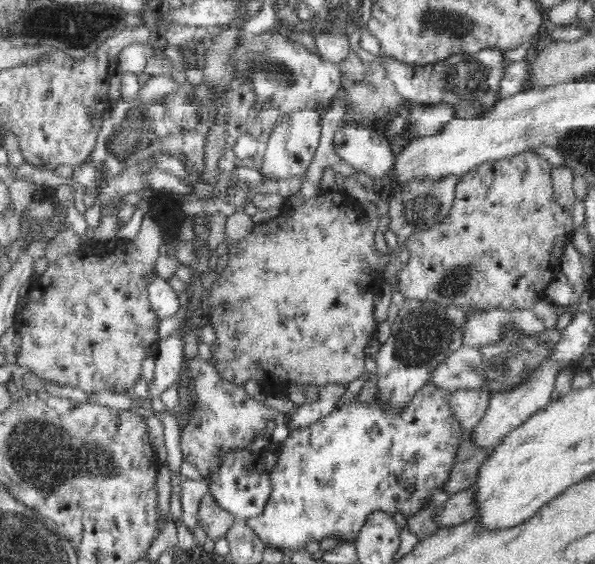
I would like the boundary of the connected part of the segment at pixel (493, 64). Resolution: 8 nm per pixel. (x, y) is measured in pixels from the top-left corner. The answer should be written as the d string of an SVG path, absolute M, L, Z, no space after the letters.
M482 51L478 52L477 55L473 56L452 56L448 60L444 60L444 62L434 64L429 67L410 67L406 66L405 64L400 64L396 62L394 59L390 59L386 57L386 60L383 61L383 67L385 70L385 76L394 82L394 86L396 86L396 90L401 96L405 99L405 102L410 102L411 104L418 104L418 105L428 105L428 104L438 104L438 102L446 101L449 104L452 104L457 108L457 112L459 112L458 118L478 118L484 116L485 112L488 112L488 109L492 108L496 101L498 101L497 94L497 82L499 81L499 76L501 75L502 69L507 65L506 61L504 61L504 57L499 51Z

